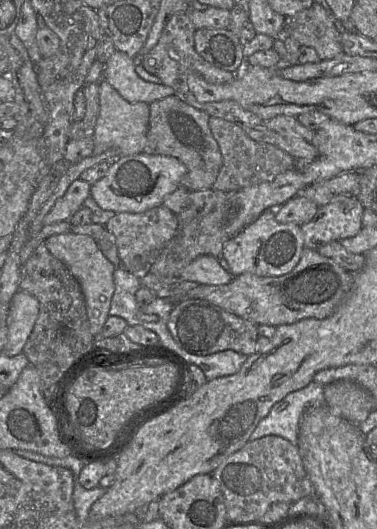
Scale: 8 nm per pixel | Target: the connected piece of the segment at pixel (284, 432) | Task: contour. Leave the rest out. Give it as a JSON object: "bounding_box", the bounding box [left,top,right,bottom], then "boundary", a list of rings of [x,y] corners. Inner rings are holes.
{"bounding_box":[249,381,324,445],"boundary":[[[311,381],[306,387],[289,393],[274,404],[267,416],[259,421],[249,441],[276,435],[297,445],[304,412],[318,404],[324,404],[324,385]]]}

